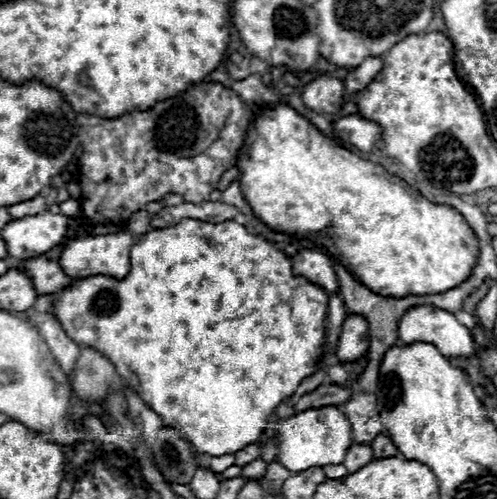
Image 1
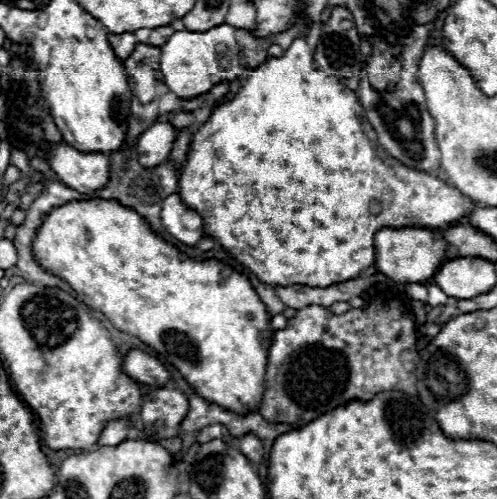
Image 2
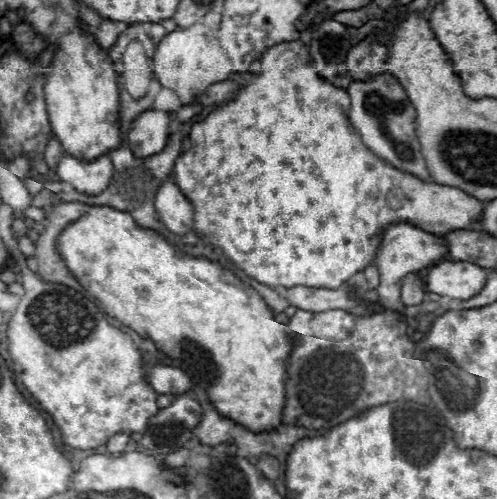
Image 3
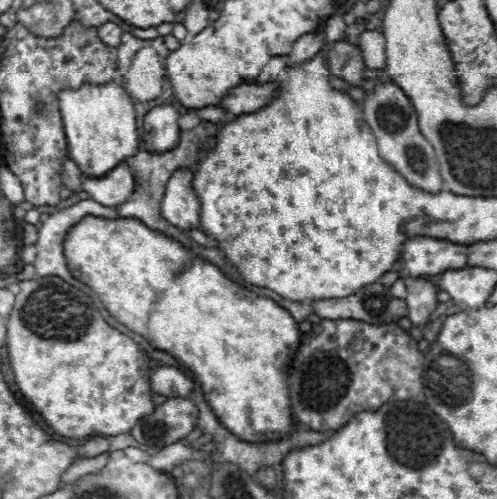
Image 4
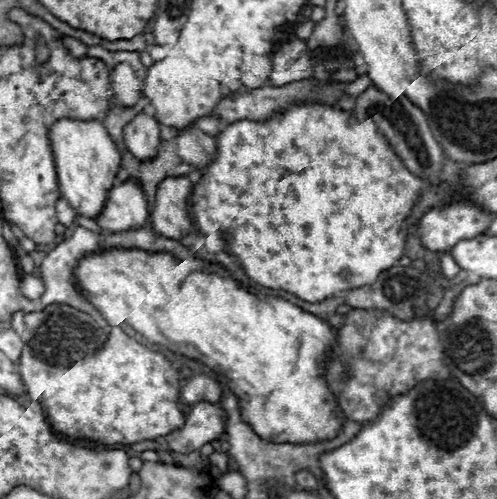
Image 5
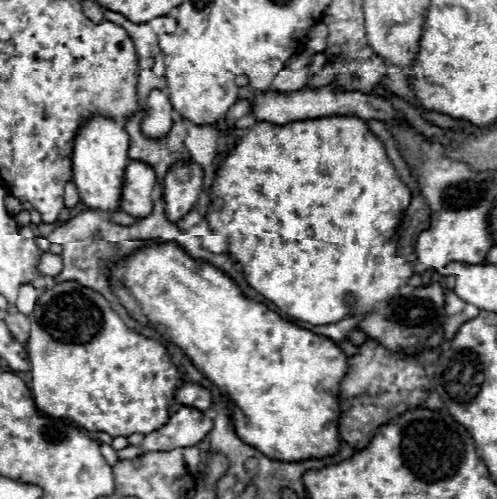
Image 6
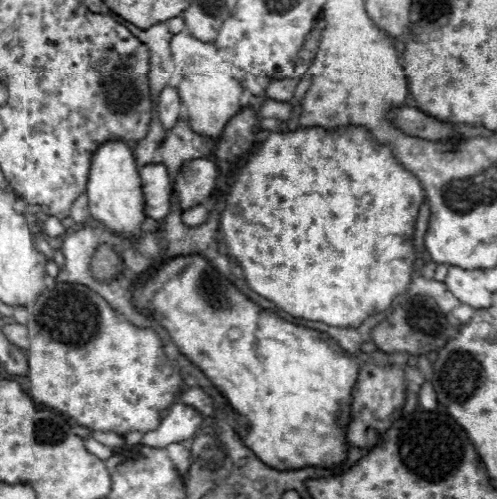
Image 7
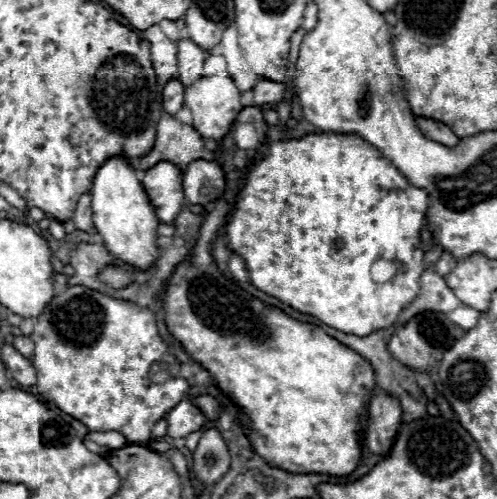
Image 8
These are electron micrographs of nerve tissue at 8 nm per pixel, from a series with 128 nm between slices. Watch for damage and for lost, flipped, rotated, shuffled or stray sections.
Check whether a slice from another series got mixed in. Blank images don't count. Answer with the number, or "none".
none

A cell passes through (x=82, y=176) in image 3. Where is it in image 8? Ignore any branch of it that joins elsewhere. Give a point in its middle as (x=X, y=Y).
(x=163, y=183)

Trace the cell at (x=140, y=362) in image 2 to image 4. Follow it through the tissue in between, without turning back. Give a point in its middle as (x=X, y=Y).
(x=168, y=381)

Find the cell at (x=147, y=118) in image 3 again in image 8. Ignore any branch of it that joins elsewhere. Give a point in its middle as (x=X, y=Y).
(x=173, y=95)

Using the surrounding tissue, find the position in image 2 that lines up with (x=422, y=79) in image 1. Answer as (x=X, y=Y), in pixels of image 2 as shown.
(x=66, y=410)

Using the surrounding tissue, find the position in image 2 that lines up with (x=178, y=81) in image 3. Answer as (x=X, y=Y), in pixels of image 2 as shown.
(x=188, y=85)

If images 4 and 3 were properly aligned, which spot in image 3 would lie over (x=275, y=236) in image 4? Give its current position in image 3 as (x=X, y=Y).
(x=265, y=232)

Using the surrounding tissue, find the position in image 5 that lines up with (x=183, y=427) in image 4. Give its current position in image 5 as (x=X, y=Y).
(x=209, y=429)

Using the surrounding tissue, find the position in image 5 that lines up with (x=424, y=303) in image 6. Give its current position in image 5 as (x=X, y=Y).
(x=426, y=278)

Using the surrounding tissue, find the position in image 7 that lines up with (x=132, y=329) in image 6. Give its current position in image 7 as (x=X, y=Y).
(x=124, y=328)

